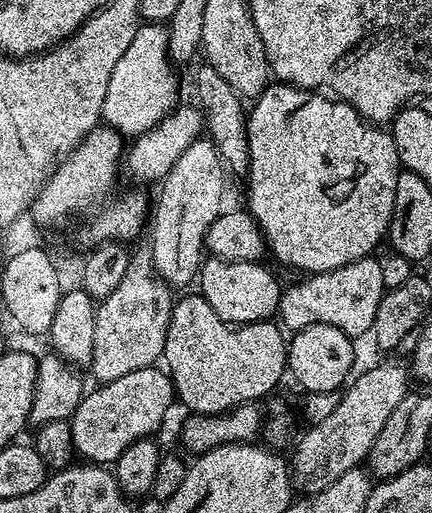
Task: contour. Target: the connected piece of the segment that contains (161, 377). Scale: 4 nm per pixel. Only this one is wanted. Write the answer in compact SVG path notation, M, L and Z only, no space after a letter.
M158 367L131 371L130 374L123 375L121 379L108 381L94 388L98 389L92 390L91 393L89 390L76 407L74 416L69 418L70 443L74 446L75 454L83 462L103 467L118 461L120 455L124 455L124 451L128 451L128 447L132 447L132 443L153 438L154 432L161 427L162 420L165 419L166 412L170 409L170 404L175 404L176 401L170 374Z

